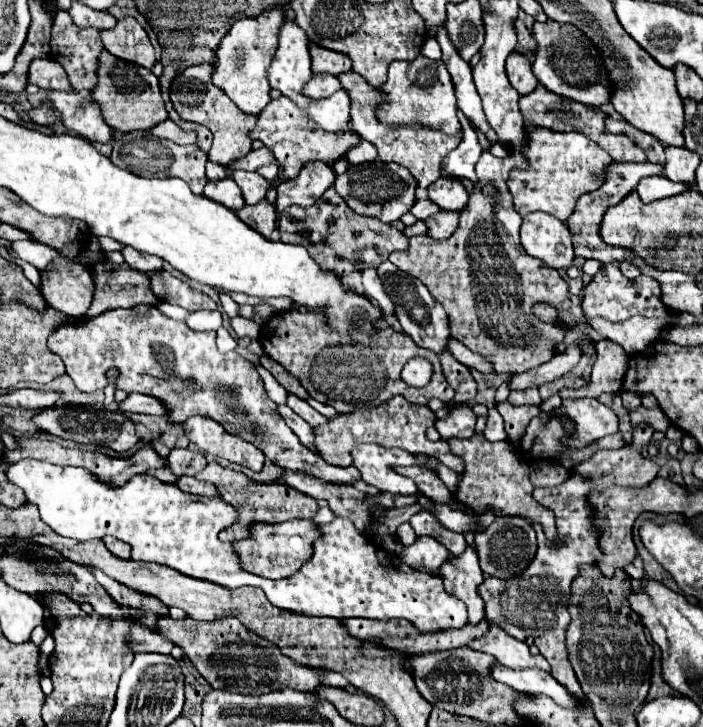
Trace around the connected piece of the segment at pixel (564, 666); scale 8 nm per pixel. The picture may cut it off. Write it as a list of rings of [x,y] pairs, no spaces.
[[[640,425],[634,429],[632,443],[624,445],[622,449],[612,451],[603,449],[597,451],[588,461],[584,461],[575,468],[575,473],[556,485],[556,487],[538,487],[534,489],[534,499],[544,507],[552,509],[556,515],[556,529],[558,541],[546,539],[542,525],[534,523],[534,531],[538,535],[538,553],[532,563],[522,571],[522,575],[512,579],[496,579],[486,577],[484,583],[478,587],[478,595],[484,601],[486,619],[498,627],[502,627],[508,635],[536,645],[540,653],[548,659],[552,667],[552,677],[558,679],[564,687],[570,687],[576,695],[584,695],[580,683],[572,671],[568,649],[566,649],[566,627],[570,623],[568,615],[568,601],[570,601],[570,585],[574,577],[578,577],[580,565],[590,563],[596,565],[602,559],[600,549],[600,527],[594,515],[594,507],[588,503],[588,495],[594,487],[646,487],[656,475],[658,465],[652,459],[642,457],[642,447],[646,447],[652,439],[652,429],[648,425]]]

